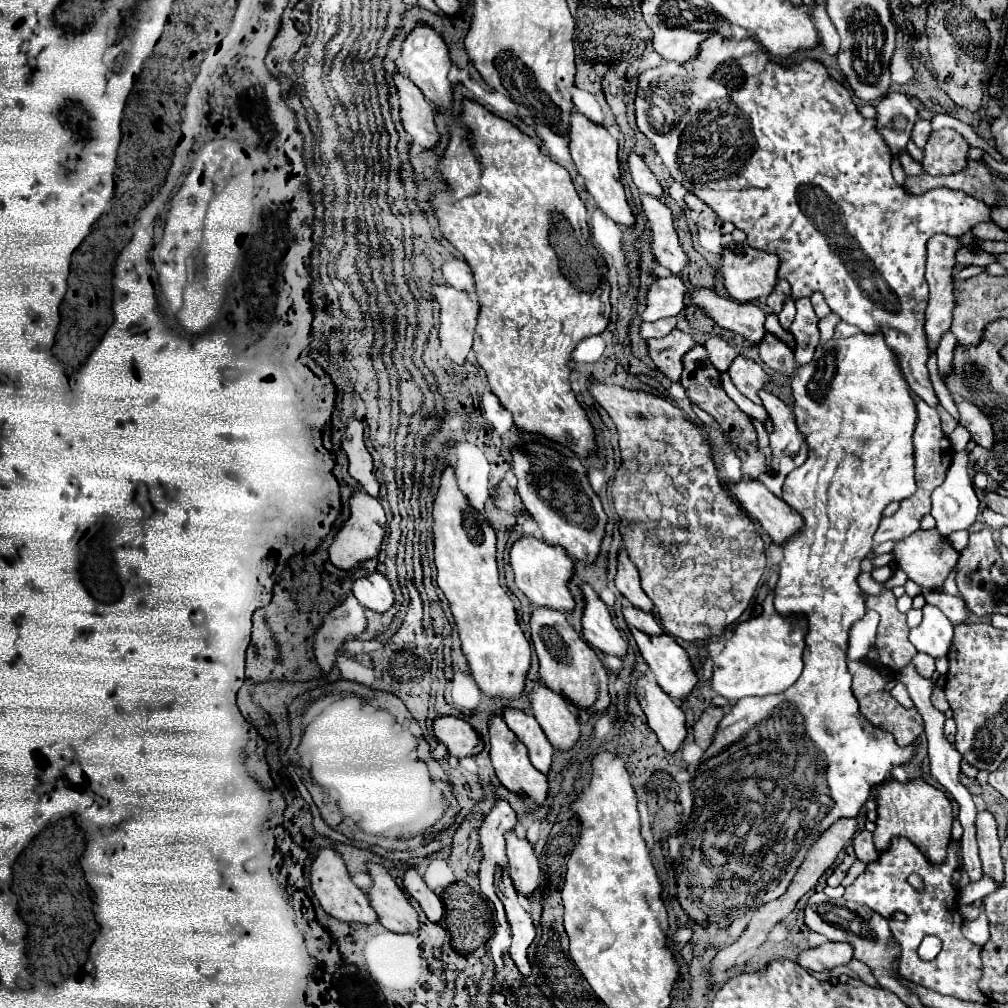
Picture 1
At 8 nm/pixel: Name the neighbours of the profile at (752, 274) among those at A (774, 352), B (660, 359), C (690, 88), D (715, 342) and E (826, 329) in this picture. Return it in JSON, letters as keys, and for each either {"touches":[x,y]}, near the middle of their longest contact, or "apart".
{"A":"apart","B":"apart","C":{"touches":[768,252]},"D":"apart","E":"apart"}

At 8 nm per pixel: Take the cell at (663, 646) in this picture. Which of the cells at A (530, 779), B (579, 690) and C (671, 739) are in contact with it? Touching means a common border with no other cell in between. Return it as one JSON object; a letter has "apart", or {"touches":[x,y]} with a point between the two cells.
{"A":"apart","B":"apart","C":{"touches":[663,690]}}

